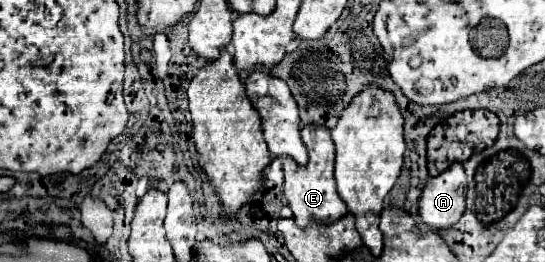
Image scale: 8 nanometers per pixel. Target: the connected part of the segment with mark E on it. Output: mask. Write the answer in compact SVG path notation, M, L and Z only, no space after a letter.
M308 124L302 128L302 140L308 148L310 160L308 164L298 164L292 158L284 158L284 196L292 206L294 218L298 226L308 226L310 220L320 220L330 224L342 218L348 208L336 192L334 182L334 142L330 138L330 130L322 124Z

